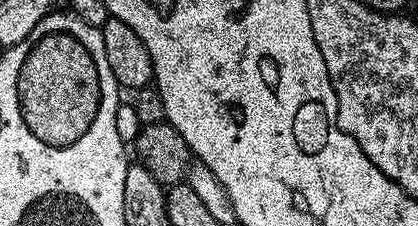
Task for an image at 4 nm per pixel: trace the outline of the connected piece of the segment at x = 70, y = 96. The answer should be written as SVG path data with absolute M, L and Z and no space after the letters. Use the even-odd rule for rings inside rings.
M51 37L47 41L43 41L41 47L37 49L37 53L33 53L29 57L19 80L21 103L23 103L25 117L27 117L27 131L35 131L39 135L39 141L45 135L55 137L55 113L75 111L85 89L89 93L95 93L93 67L87 65L87 61L85 61L87 57L79 51L79 47L73 45L73 41L69 41L69 39L67 39L67 47L65 47L65 41L57 43L57 37ZM65 49L71 53L65 53ZM65 55L69 55L69 59L65 59ZM45 91L57 91L57 95L45 95Z

